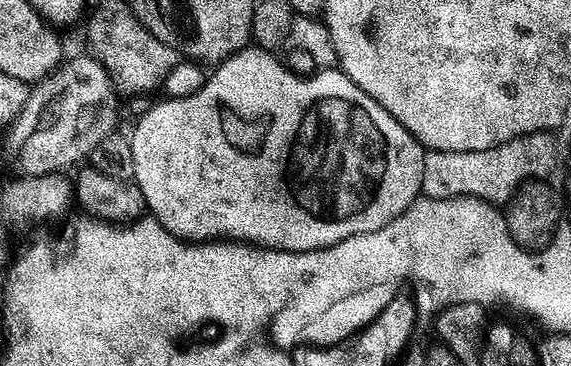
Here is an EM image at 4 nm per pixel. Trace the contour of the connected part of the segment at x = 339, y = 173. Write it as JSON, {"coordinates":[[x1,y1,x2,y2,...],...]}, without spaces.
{"coordinates":[[247,45,235,55,223,59,207,74,206,82,198,92,190,96,163,98,163,103,150,107,138,119,134,131,129,132,132,145,133,180,138,184,146,202,146,211,157,226,168,229,179,241,237,241,248,243,258,249,271,251,319,251,336,245,353,235,372,233,388,221,400,217,400,213,412,206,422,195,424,157,426,151,417,139,386,112,368,93,364,93,341,69,318,69,307,79,293,75,278,60,277,54,263,51,257,45]]}

